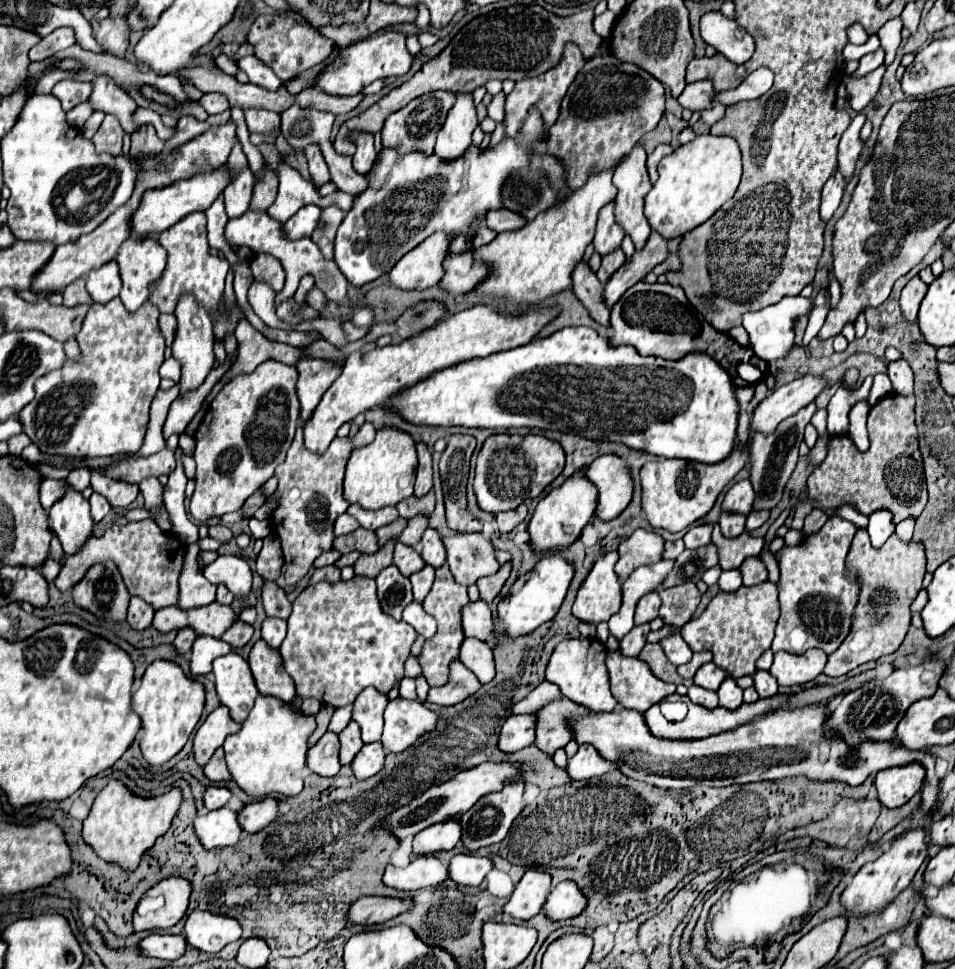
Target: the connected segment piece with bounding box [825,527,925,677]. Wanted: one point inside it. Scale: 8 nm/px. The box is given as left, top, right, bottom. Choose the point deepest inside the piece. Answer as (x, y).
(890, 577)

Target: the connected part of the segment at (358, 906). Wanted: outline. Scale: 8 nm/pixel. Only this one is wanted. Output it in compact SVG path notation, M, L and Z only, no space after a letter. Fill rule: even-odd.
M361 897L349 909L349 925L375 925L393 919L399 913L405 913L415 907L413 897L395 899L395 897Z

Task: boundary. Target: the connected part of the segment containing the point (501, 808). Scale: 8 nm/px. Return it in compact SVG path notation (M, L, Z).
M523 781L519 783L509 783L503 787L503 791L491 793L481 797L463 817L461 817L461 841L465 847L469 847L469 851L477 851L481 847L487 847L491 843L499 843L505 839L511 823L515 821L515 817L523 811L525 801L523 801Z

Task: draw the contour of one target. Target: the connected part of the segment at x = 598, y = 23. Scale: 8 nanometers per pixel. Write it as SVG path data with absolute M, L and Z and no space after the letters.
M606 10L601 15L596 15L593 20L595 32L603 39L609 39L615 23L616 14Z

